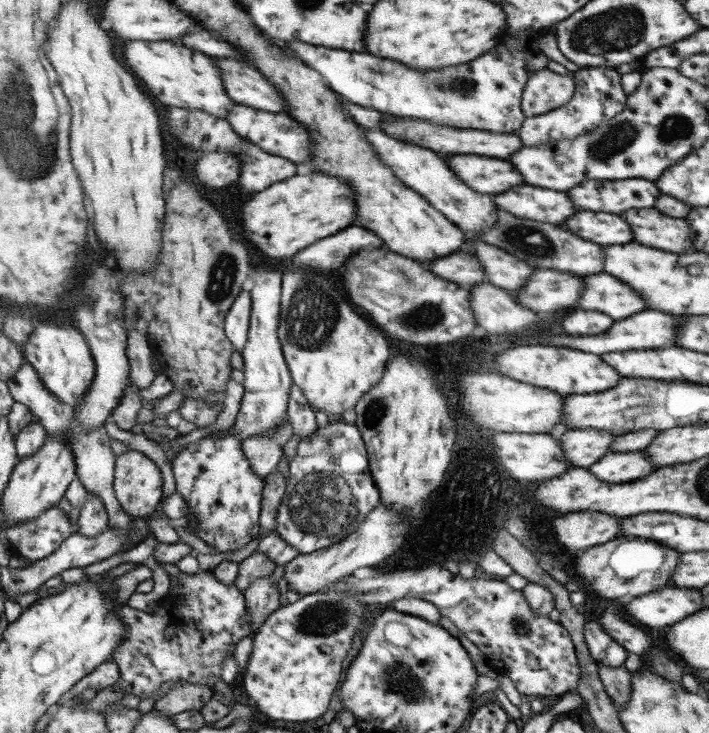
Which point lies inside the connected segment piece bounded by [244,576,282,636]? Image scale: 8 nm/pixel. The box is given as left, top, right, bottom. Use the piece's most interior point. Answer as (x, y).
(262, 598)

